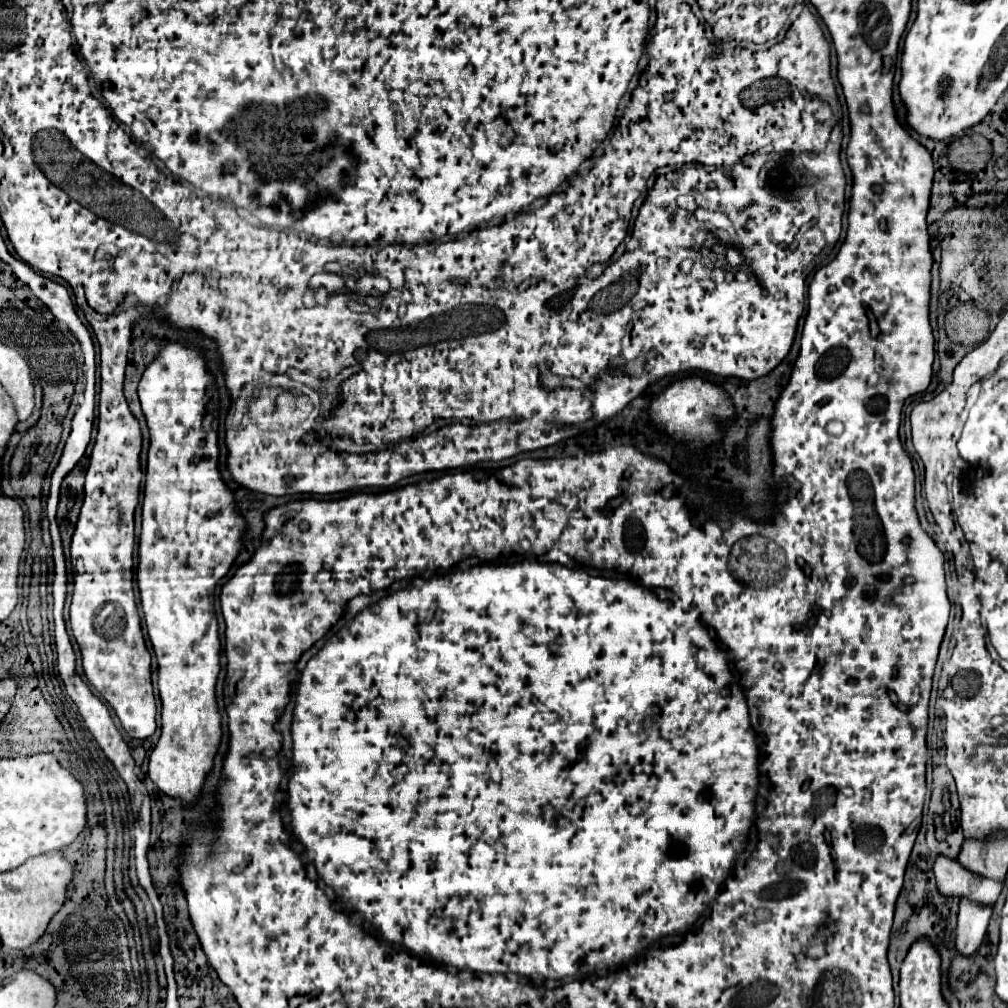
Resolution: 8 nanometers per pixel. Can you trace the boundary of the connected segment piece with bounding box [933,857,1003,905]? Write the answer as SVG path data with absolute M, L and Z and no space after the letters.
M935 857L933 865L937 887L943 895L969 897L977 903L995 903L1003 881L989 881L989 877L977 877L977 873L969 873L969 869L961 869L961 863L951 857Z

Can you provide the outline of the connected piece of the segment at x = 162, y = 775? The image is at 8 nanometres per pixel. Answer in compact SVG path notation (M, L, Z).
M183 345L163 347L139 381L139 401L149 427L149 457L143 489L137 585L147 633L159 663L159 695L163 703L161 737L149 757L149 777L163 793L191 803L201 793L203 779L213 765L213 755L221 739L221 715L215 703L221 643L213 611L213 589L239 553L245 521L235 513L233 495L227 491L217 471L217 429L209 433L201 429L201 419L209 401L207 367L201 351Z

